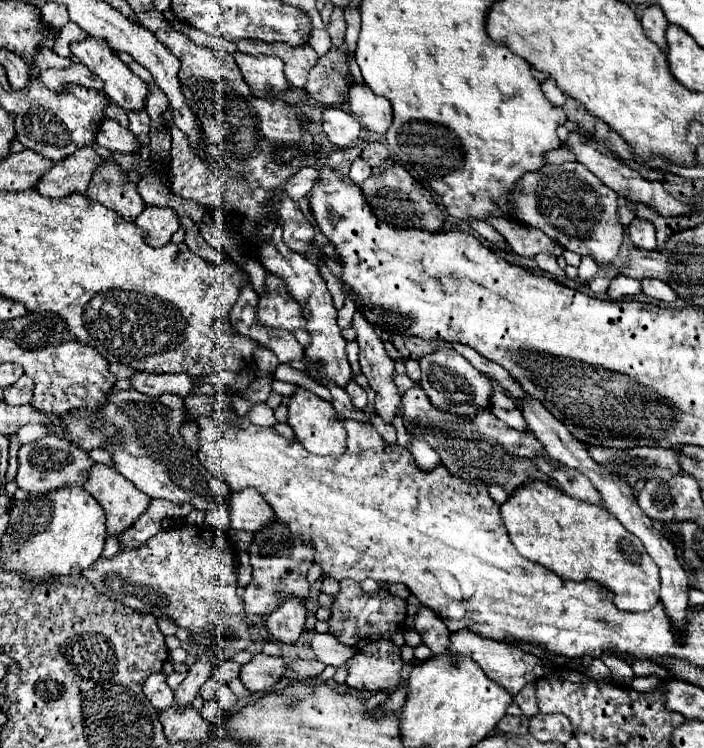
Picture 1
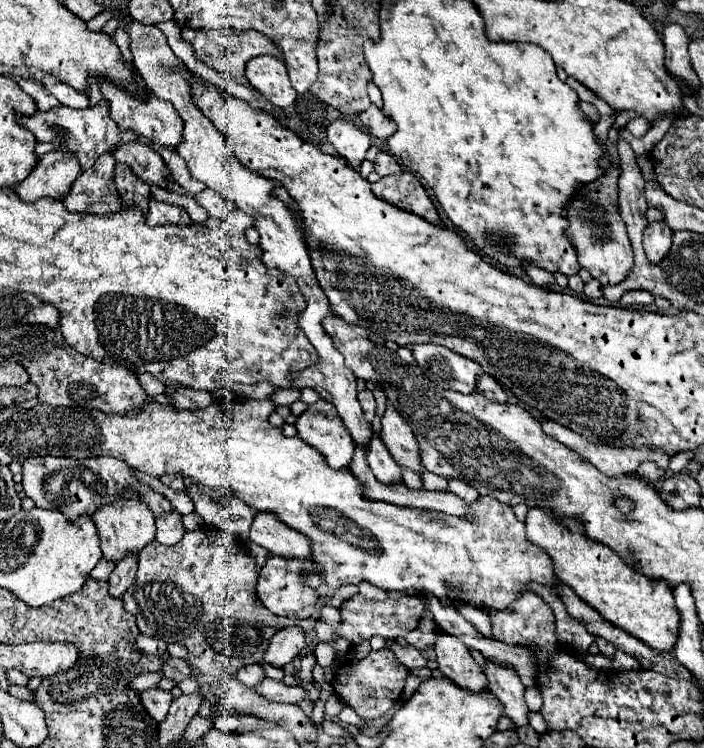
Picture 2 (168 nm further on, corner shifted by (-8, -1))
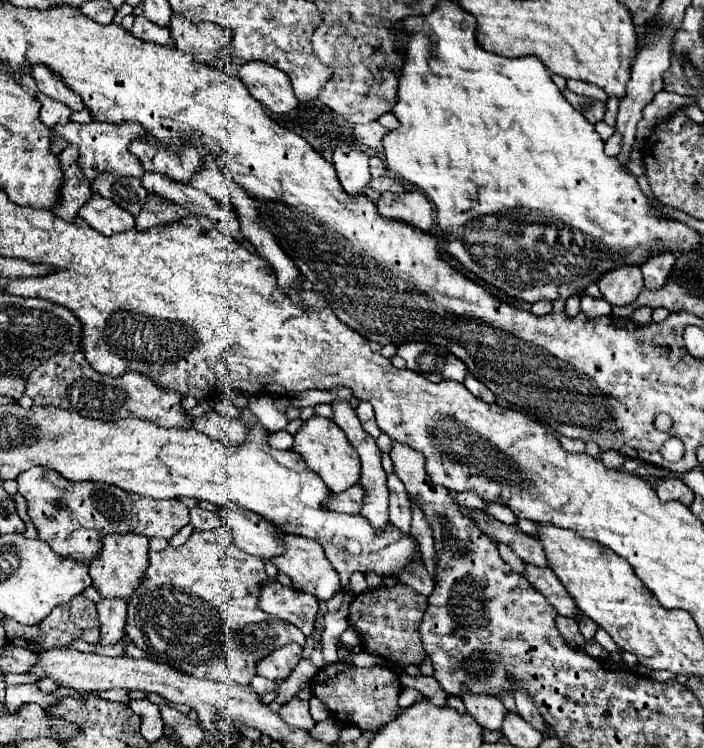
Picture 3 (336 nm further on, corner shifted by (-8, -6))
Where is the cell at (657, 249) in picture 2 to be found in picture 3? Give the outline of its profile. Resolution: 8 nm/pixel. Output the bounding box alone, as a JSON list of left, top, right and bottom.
[641,252,675,290]

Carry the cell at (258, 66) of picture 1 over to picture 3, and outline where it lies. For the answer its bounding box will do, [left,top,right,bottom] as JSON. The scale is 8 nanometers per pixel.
[239,62,297,114]

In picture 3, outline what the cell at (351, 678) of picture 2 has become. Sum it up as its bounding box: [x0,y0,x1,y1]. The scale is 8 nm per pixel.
[313,662,401,732]

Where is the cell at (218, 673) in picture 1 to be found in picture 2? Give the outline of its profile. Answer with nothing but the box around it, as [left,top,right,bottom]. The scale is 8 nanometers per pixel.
[237,665,263,687]

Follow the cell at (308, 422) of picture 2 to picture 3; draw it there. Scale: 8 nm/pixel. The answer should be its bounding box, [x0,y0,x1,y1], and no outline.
[293,416,361,494]

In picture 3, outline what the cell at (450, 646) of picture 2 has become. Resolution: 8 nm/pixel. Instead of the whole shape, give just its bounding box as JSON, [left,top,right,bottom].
[461,692,505,730]

